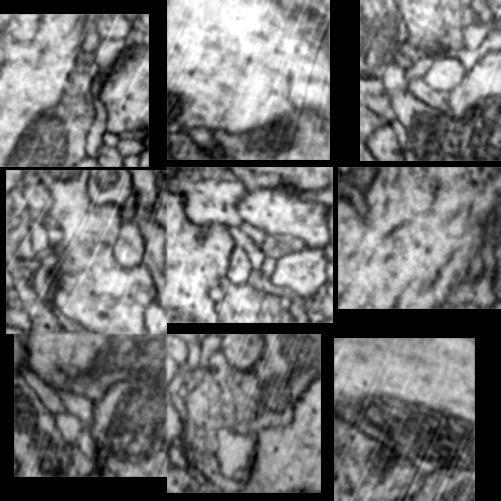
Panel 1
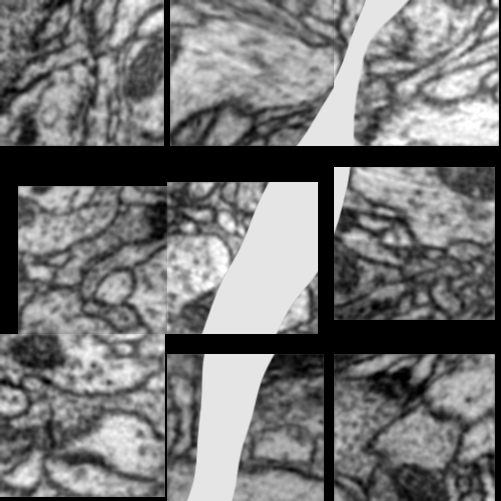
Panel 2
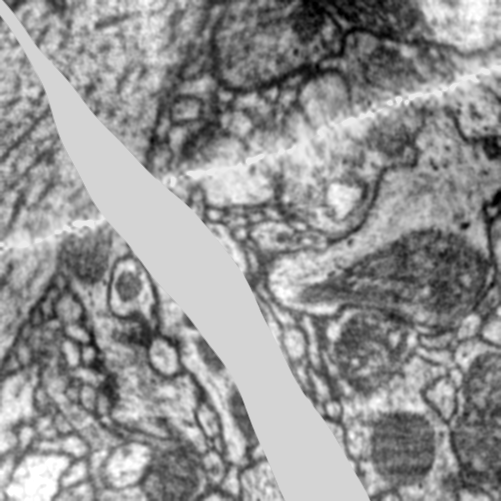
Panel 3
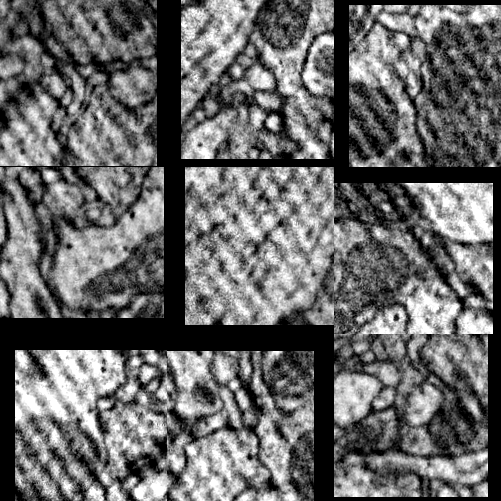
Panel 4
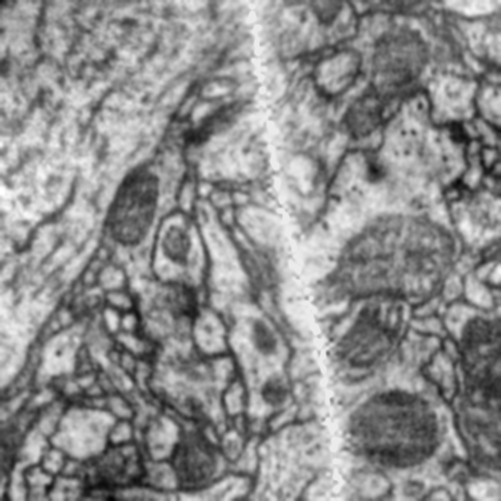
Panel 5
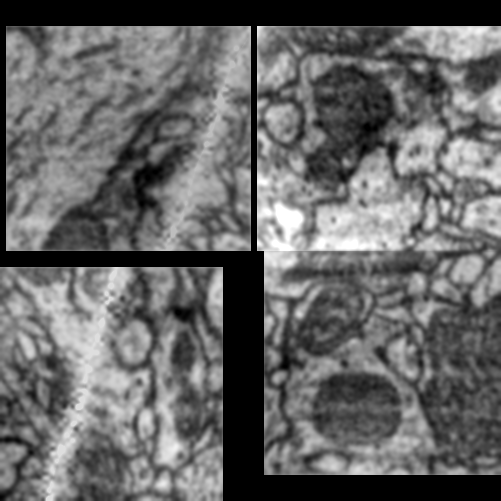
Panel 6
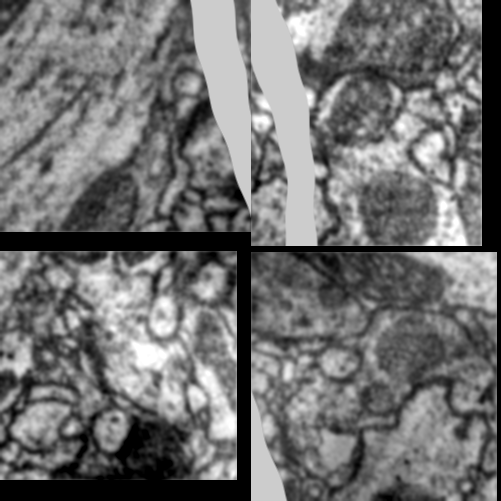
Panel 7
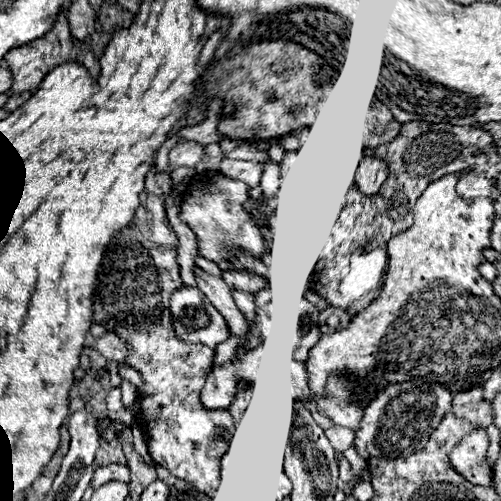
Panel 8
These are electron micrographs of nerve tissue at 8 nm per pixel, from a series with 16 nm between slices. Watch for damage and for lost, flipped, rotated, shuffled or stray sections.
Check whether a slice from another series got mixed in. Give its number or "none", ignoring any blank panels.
2

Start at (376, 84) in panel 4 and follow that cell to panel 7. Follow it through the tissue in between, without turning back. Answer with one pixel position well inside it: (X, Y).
(388, 208)

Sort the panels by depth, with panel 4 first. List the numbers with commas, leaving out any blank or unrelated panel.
4, 5, 3, 6, 1, 7, 8

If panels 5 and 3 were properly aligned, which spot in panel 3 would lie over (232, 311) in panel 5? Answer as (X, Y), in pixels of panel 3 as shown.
(177, 336)

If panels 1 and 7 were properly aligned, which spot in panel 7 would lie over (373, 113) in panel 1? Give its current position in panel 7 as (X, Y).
(422, 120)

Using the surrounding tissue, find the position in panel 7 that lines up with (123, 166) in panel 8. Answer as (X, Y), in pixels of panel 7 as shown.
(128, 96)

